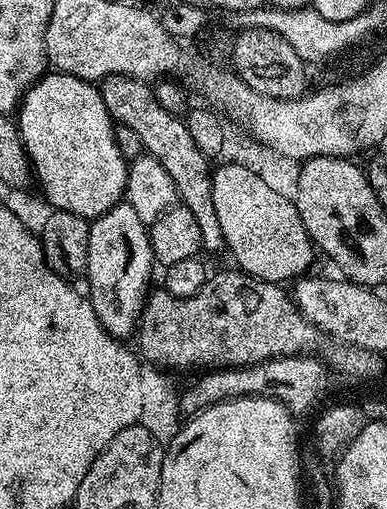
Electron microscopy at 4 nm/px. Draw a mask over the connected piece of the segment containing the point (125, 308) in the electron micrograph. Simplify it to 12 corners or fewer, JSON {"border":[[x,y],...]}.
{"border":[[124,202],[90,223],[87,299],[103,330],[136,333],[155,261]]}

